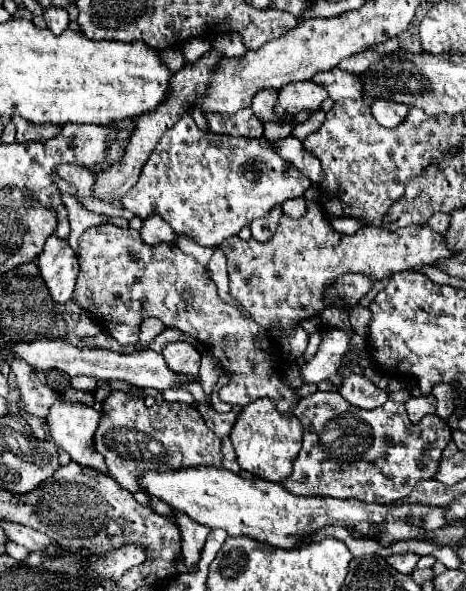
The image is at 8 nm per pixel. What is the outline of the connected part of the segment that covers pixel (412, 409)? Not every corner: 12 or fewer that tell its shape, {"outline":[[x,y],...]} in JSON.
{"outline":[[433,395],[411,397],[405,403],[409,419],[419,423],[423,415],[435,413]]}

